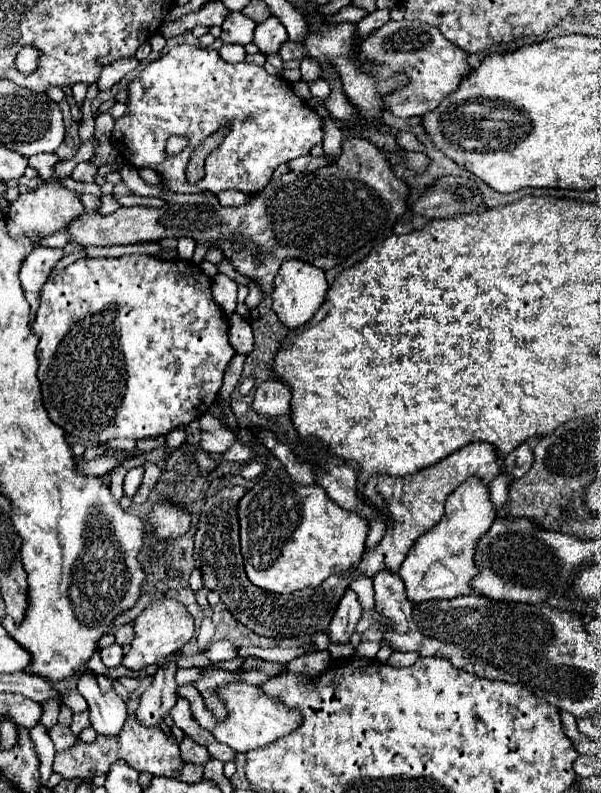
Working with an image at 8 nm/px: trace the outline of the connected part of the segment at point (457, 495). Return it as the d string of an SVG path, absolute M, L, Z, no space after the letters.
M469 479L455 493L451 493L441 521L415 541L399 569L399 575L405 581L407 599L413 603L423 603L431 599L453 599L475 593L471 585L479 573L475 567L475 547L493 521L495 511L489 501L489 489L481 485L479 479Z

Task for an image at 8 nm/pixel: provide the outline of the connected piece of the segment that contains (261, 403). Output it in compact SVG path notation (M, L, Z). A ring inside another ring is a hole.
M269 379L261 383L259 389L255 391L253 409L257 415L277 419L277 417L289 415L289 401L291 401L289 387L277 379Z

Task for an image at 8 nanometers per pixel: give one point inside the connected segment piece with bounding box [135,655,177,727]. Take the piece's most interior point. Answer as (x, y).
(158, 700)

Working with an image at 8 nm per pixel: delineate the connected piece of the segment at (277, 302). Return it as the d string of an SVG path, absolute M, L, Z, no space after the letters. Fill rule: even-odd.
M285 259L283 265L279 267L277 277L275 277L275 289L273 289L273 295L271 295L273 311L277 313L277 317L289 329L305 325L317 313L317 309L321 307L327 287L329 285L327 285L325 273L319 267L315 267L311 263L305 263L301 259Z

